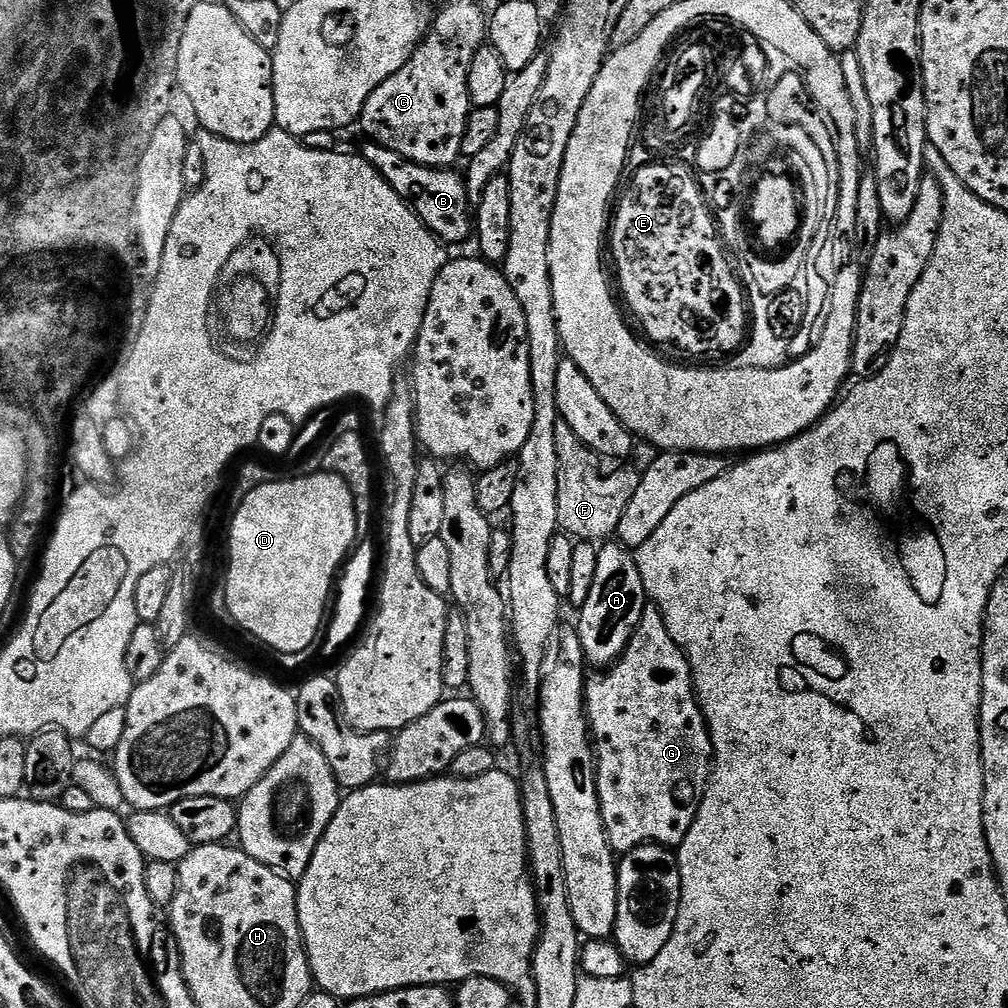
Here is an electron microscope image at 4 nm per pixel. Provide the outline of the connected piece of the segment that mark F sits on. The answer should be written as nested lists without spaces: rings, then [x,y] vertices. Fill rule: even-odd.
[[[562,419],[557,420],[554,430],[554,442],[558,442],[558,522],[557,529],[563,535],[571,536],[580,542],[604,542],[615,537],[618,522],[622,522],[622,514],[626,514],[626,506],[630,506],[630,498],[634,498],[634,490],[638,490],[640,474],[635,471],[631,463],[614,458],[606,458],[590,446],[586,446],[566,426]]]

